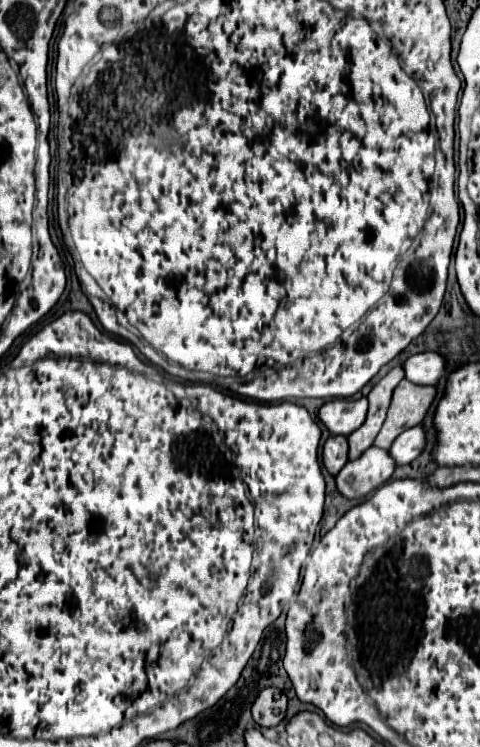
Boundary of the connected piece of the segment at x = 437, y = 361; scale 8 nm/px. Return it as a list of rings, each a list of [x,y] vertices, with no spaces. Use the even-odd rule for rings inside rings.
[[[426,351],[426,353],[416,353],[412,357],[408,357],[402,365],[402,369],[406,371],[406,379],[416,383],[416,385],[436,385],[444,373],[444,359],[438,355],[438,353],[432,353],[432,351]]]

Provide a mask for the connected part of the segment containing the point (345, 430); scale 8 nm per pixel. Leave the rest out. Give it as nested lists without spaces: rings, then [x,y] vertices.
[[[332,399],[318,411],[318,419],[326,425],[332,435],[350,435],[356,431],[368,411],[368,399]]]

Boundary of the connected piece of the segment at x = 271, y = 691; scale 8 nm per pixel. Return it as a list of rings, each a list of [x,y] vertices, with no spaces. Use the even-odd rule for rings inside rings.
[[[266,687],[258,693],[252,705],[252,717],[262,727],[276,727],[286,715],[286,695],[276,687]]]

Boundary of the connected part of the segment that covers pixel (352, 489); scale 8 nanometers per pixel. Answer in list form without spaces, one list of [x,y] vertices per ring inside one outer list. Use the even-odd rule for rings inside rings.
[[[370,447],[358,459],[348,461],[336,475],[336,487],[346,499],[362,499],[384,485],[394,473],[394,459],[386,449]]]

